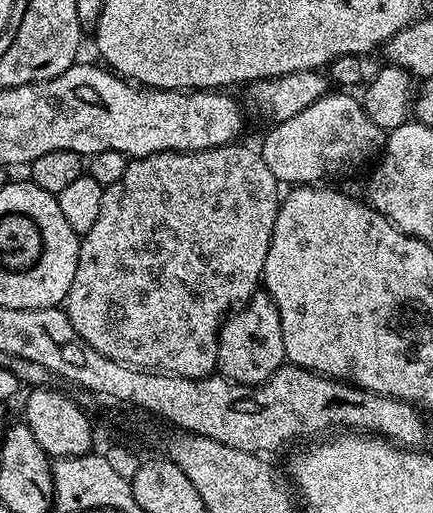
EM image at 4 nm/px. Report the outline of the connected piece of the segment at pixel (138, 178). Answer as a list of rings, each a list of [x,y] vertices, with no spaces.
[[[239,142],[227,143],[224,147],[211,147],[205,151],[156,151],[152,155],[142,155],[133,158],[129,162],[128,168],[121,178],[108,187],[104,188],[102,193],[102,210],[98,212],[94,225],[80,241],[78,249],[78,269],[74,269],[74,281],[70,285],[68,295],[62,304],[63,310],[67,311],[70,317],[70,325],[74,325],[74,329],[78,329],[78,337],[82,337],[82,341],[86,341],[86,345],[94,345],[94,349],[98,349],[98,353],[102,353],[106,357],[110,357],[119,363],[125,363],[131,367],[139,367],[141,371],[159,371],[161,375],[177,375],[178,377],[186,377],[187,379],[205,379],[217,370],[216,362],[218,361],[218,349],[220,348],[220,326],[224,324],[226,316],[233,309],[239,308],[248,302],[253,295],[256,294],[262,283],[264,266],[266,265],[266,253],[270,249],[270,241],[274,237],[274,221],[278,217],[278,209],[282,198],[281,184],[276,182],[274,173],[270,173],[270,169],[266,169],[266,161],[262,161],[259,150],[255,146],[240,147]]]

